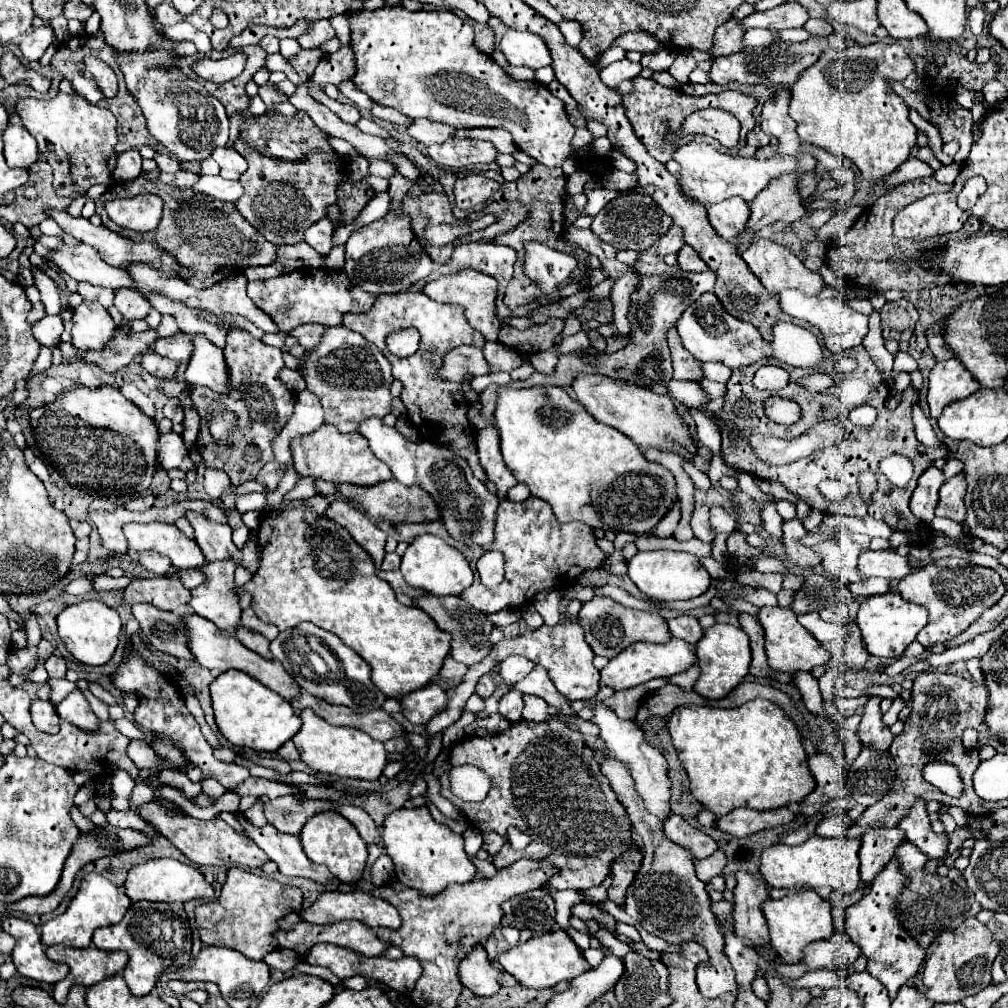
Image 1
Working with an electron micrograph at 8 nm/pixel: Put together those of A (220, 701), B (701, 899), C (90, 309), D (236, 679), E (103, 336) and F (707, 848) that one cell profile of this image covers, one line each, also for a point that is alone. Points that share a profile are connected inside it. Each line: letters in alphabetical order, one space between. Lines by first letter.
A D
B
C E
F

